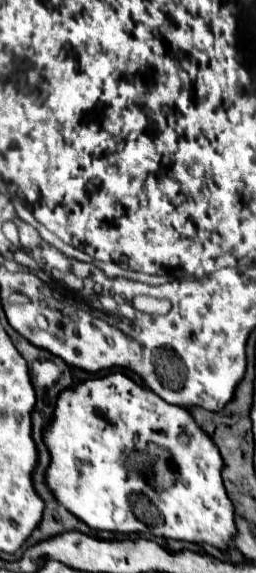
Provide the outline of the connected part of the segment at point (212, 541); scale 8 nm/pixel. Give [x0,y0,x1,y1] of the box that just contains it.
[46,373,236,549]

